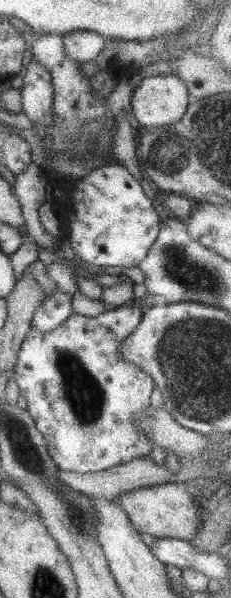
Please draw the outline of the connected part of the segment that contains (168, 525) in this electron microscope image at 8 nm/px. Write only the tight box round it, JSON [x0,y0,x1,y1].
[114,482,201,542]

